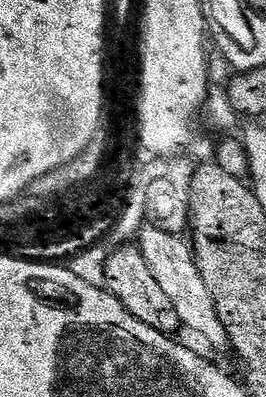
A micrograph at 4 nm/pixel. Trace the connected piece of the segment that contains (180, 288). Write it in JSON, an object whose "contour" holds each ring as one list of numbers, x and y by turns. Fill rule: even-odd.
{"contour":[[144,225,137,234,136,244,140,247,143,259,149,265,154,280,166,291,170,304,178,311,178,320,185,331,193,330,200,338,205,338,216,350,229,349,226,328,222,328,222,320,218,320,218,308,214,308,214,296,210,296,210,288,206,288,206,280,202,280,202,272,198,272,195,255,191,245,179,235,163,232,160,228]]}

